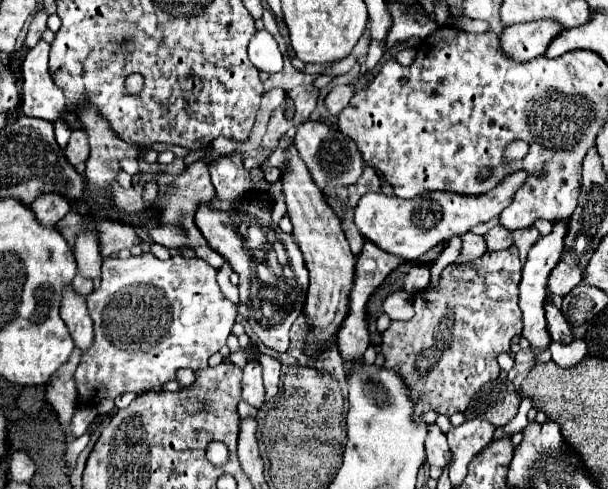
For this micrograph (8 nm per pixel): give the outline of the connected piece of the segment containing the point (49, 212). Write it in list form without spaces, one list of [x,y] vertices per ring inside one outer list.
[[[47,193],[35,199],[35,203],[31,203],[31,209],[35,211],[39,223],[49,227],[49,225],[55,225],[59,219],[63,219],[69,213],[71,203],[69,199],[63,199],[59,193]]]

